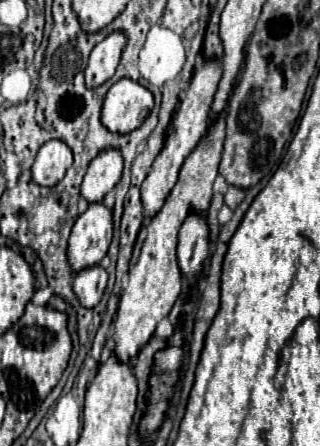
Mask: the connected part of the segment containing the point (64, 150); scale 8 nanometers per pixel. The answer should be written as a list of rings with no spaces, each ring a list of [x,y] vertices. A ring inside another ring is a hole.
[[[62,140],[46,142],[32,166],[32,180],[38,186],[56,186],[72,166],[72,150]]]

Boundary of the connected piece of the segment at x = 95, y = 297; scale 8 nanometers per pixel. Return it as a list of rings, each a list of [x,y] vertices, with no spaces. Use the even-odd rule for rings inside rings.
[[[92,266],[74,276],[72,288],[84,308],[94,308],[102,298],[106,282],[108,282],[106,270],[102,266]]]

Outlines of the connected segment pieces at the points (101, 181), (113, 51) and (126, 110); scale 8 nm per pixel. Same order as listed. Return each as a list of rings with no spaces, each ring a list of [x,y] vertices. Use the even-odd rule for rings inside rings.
[[[118,150],[100,152],[88,166],[84,182],[80,186],[80,196],[92,204],[102,202],[104,196],[118,184],[122,176],[122,156]]]
[[[112,32],[100,44],[94,46],[84,70],[86,88],[96,88],[114,76],[114,70],[120,62],[120,54],[126,46],[126,36],[122,32]]]
[[[130,78],[118,80],[104,96],[100,122],[108,132],[128,134],[136,130],[154,106],[152,94]]]

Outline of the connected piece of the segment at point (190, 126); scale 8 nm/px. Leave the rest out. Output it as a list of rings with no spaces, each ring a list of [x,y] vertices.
[[[208,60],[208,62],[204,62],[200,72],[194,72],[194,76],[190,80],[190,88],[186,92],[186,98],[178,104],[178,110],[172,118],[172,124],[170,124],[168,132],[166,132],[164,146],[162,146],[160,154],[156,156],[156,160],[152,164],[152,170],[148,172],[146,180],[142,182],[140,200],[144,204],[144,216],[152,218],[152,216],[156,216],[156,212],[160,212],[160,208],[164,206],[170,190],[174,188],[174,184],[178,180],[178,172],[180,172],[184,160],[190,156],[190,152],[196,148],[196,144],[204,138],[204,134],[210,126],[210,106],[212,106],[220,76],[222,76],[220,60]]]

